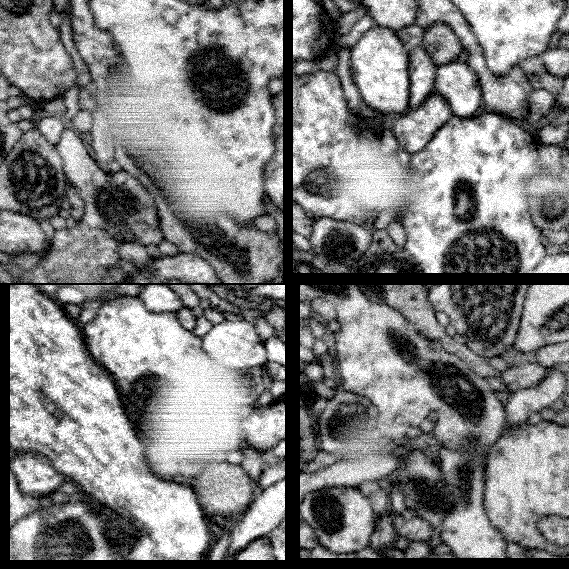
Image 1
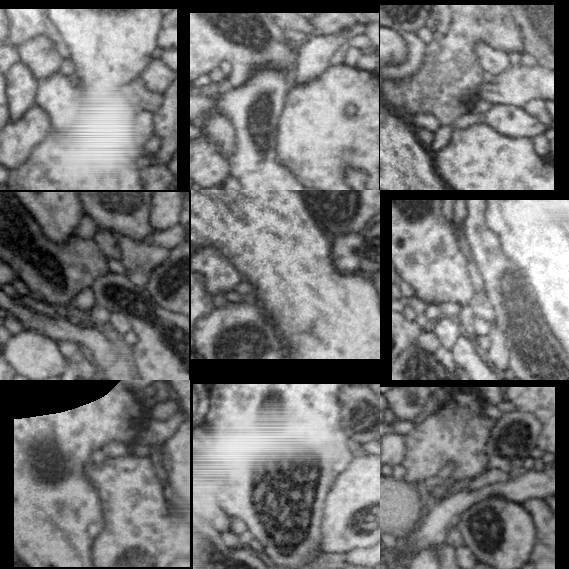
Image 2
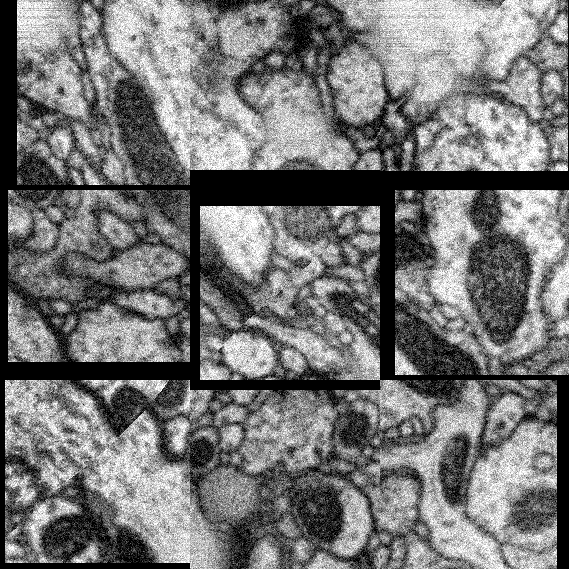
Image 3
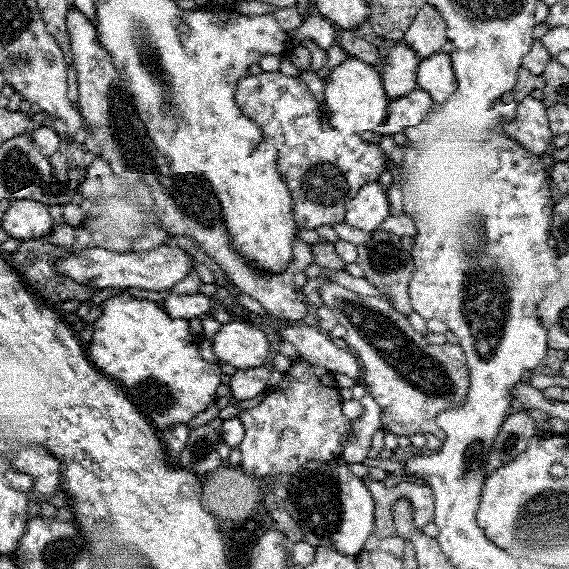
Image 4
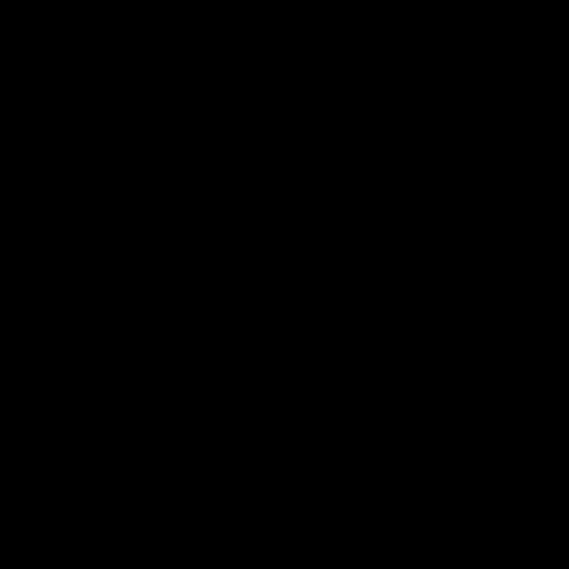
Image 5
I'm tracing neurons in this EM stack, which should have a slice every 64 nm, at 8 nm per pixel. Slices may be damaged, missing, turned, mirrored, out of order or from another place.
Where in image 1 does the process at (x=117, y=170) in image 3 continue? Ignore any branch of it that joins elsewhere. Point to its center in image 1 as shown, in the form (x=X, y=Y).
(x=103, y=141)

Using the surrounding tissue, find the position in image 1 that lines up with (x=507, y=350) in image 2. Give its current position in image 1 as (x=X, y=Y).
(x=114, y=148)

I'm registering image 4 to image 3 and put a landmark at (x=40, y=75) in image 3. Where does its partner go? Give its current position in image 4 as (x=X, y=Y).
(x=23, y=70)

